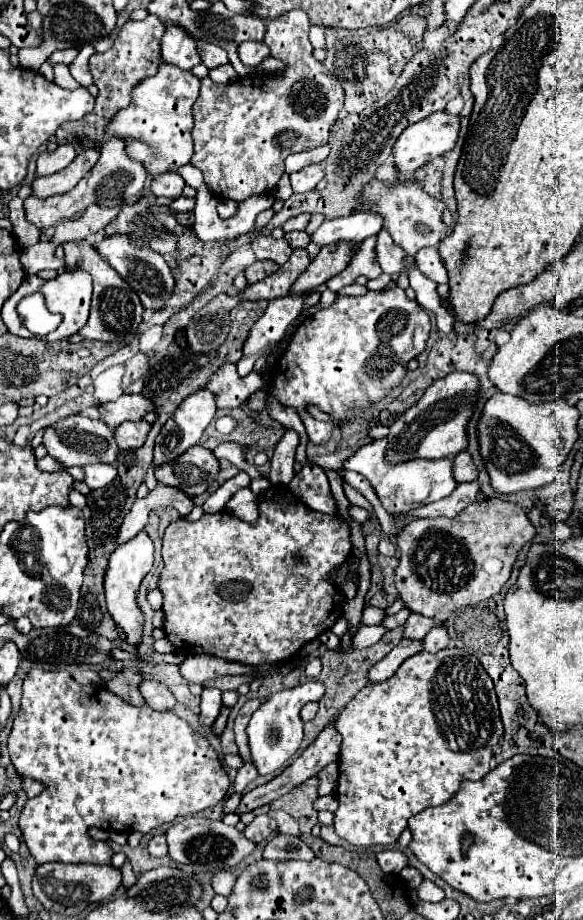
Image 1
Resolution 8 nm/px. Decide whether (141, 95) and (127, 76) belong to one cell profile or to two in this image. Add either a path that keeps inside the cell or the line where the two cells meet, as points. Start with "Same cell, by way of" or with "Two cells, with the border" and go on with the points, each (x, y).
Two cells, with the border (111, 121), (117, 111), (128, 107), (129, 103), (131, 103), (131, 91), (135, 88), (135, 85), (145, 77), (157, 74), (159, 65), (162, 62)

